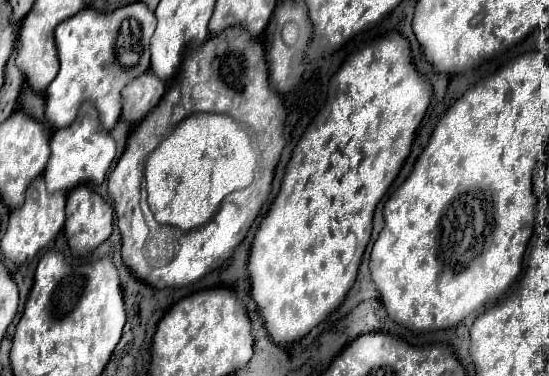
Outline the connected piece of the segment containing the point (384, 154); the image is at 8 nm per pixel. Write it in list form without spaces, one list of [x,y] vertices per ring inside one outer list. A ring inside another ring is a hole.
[[[388,32],[359,48],[344,61],[334,79],[344,79],[344,88],[328,88],[326,104],[298,140],[286,166],[282,188],[262,220],[250,250],[252,298],[274,342],[286,344],[304,338],[344,302],[370,240],[374,208],[410,154],[414,132],[432,100],[432,86],[414,68],[410,44],[400,32]]]

